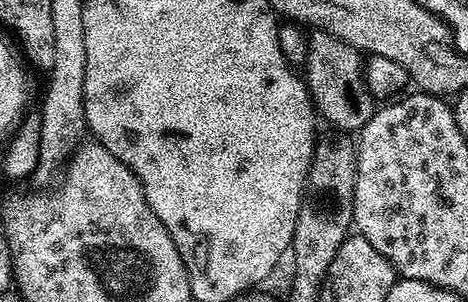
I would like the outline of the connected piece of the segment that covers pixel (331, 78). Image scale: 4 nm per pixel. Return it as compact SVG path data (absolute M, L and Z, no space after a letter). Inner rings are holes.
M315 31L308 36L305 58L307 90L311 92L311 102L315 104L318 116L336 125L339 128L336 130L358 131L375 114L377 101L367 89L367 81L363 78L364 68L365 61L359 50L337 39L337 35Z

